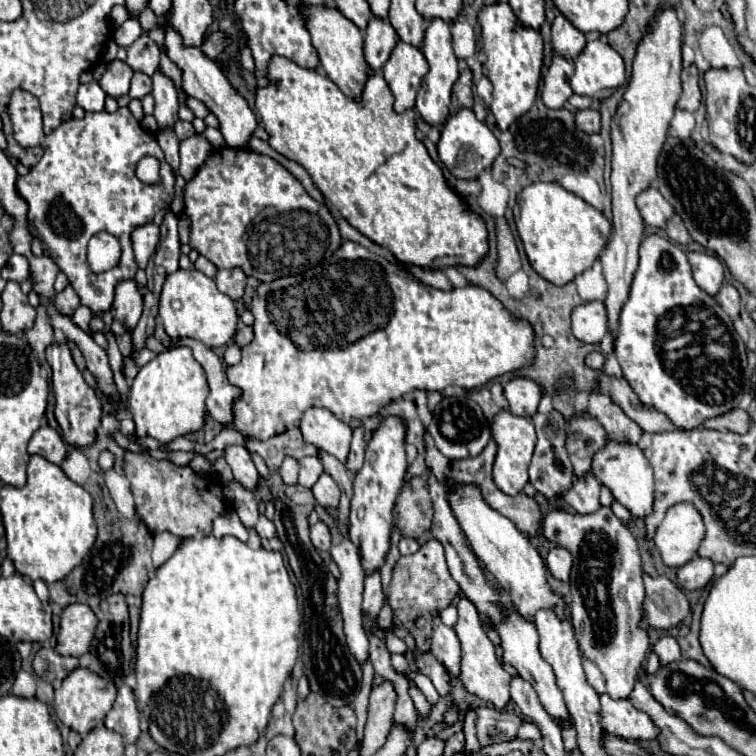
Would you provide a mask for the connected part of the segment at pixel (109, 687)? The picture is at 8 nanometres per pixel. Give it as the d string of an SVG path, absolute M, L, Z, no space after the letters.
M76 668L72 670L60 684L60 688L56 688L56 698L54 698L54 710L58 720L68 726L70 730L78 732L80 736L86 736L90 730L94 730L104 716L110 712L114 698L116 698L117 690L112 682L96 676L94 672L90 672L88 668Z

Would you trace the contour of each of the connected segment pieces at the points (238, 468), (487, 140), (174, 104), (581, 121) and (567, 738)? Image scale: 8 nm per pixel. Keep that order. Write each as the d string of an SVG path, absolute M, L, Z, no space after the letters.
M232 444L224 448L224 458L234 472L234 480L238 480L244 488L254 490L258 484L258 470L250 458L250 452L244 446Z
M462 108L460 112L448 116L446 124L442 126L442 136L438 142L438 156L452 176L460 180L476 180L480 172L490 168L494 160L500 156L500 144L496 136L490 132L490 128L484 122L476 120L472 110Z
M162 70L152 74L152 96L156 100L154 118L160 126L172 126L178 120L178 88Z
M592 108L578 110L574 114L574 118L576 118L576 128L580 128L582 132L594 134L600 130L600 112L598 110L592 110Z
M568 716L568 726L562 726L562 738L564 738L564 746L566 750L574 750L576 748L576 728L572 724L572 716Z

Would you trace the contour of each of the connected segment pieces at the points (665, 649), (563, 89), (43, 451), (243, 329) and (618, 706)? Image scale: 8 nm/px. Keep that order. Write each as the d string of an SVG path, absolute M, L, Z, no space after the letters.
M662 636L662 638L654 644L652 650L658 654L660 664L670 664L672 660L680 660L680 658L682 658L682 656L680 656L680 646L678 646L676 638L672 638L672 636Z
M554 54L542 88L542 102L548 108L562 108L564 102L572 96L572 88L568 88L568 76L572 74L572 68L574 66L568 58Z
M42 426L34 432L28 444L28 454L44 456L48 462L58 466L66 458L66 446L56 430L52 430L50 426Z
M240 326L236 336L234 336L234 342L236 342L236 346L246 346L246 344L252 342L252 338L254 338L252 328L250 326Z
M600 694L600 726L626 740L654 740L658 736L648 714L636 710L630 700L612 700L608 694Z

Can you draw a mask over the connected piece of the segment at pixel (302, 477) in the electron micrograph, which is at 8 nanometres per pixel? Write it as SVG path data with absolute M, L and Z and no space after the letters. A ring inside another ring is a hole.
M306 456L306 458L300 458L298 464L300 464L298 484L304 488L312 488L316 484L316 480L320 478L320 474L324 472L320 460L316 456Z

